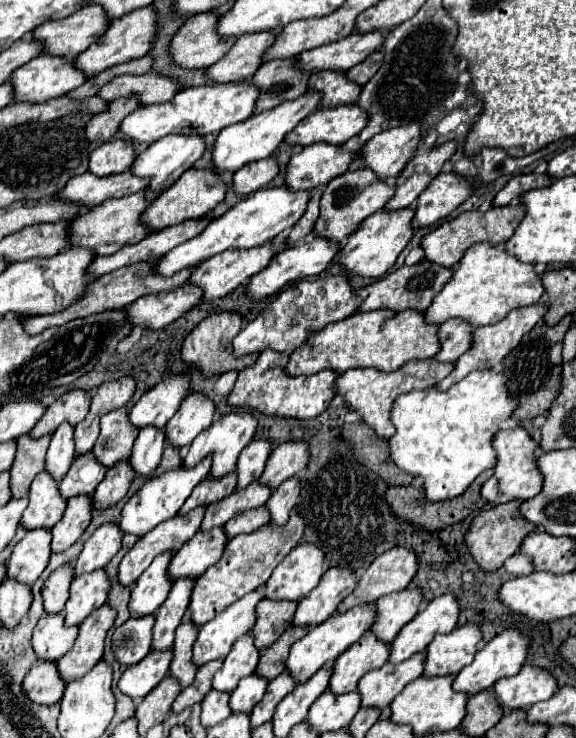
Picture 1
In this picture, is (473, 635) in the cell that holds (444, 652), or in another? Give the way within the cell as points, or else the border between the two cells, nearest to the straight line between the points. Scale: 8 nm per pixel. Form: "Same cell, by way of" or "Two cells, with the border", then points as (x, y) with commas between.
Same cell, by way of (442, 650)

